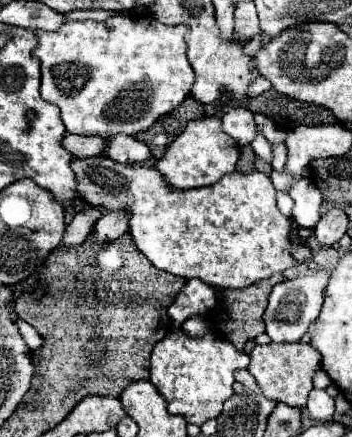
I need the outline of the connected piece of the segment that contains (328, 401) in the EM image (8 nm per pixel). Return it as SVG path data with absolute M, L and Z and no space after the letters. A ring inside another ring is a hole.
M313 389L313 391L309 393L307 413L309 413L313 419L319 419L319 421L331 421L331 419L333 419L333 413L335 413L335 403L333 403L333 399L327 395L327 391Z

